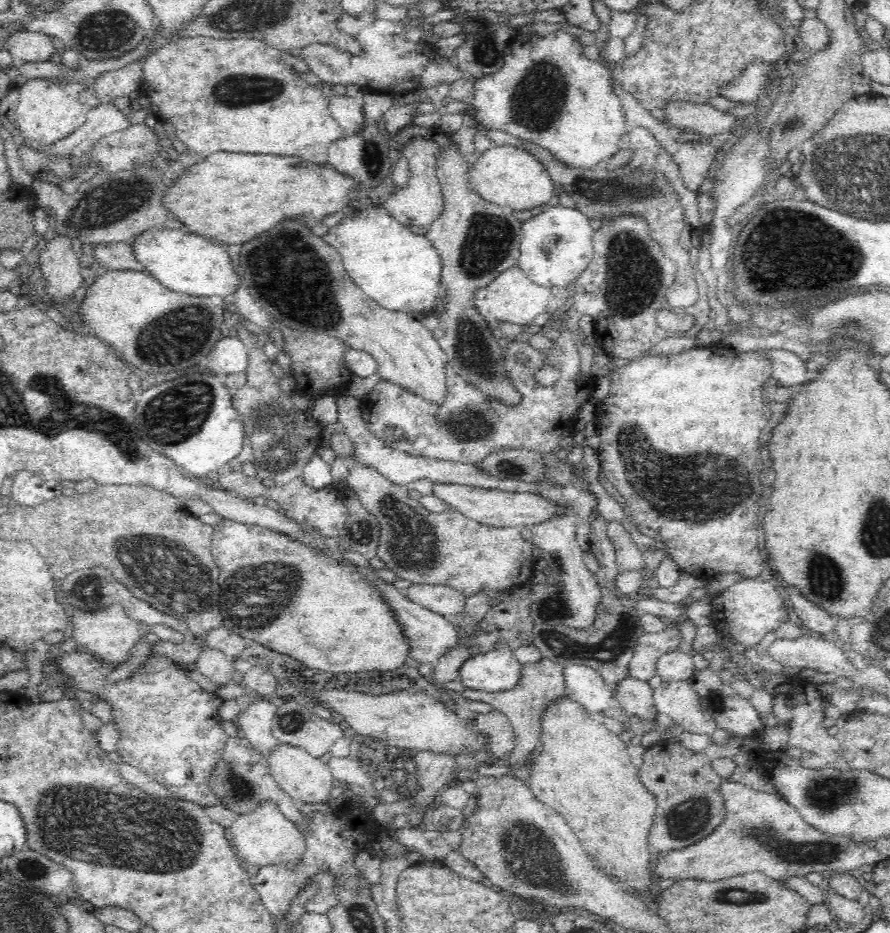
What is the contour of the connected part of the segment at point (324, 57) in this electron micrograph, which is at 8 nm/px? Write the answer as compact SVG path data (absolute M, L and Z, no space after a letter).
M375 3L364 8L360 14L341 13L336 18L336 27L346 36L358 41L362 50L352 54L348 48L330 46L329 43L312 42L302 49L302 58L307 70L320 78L321 84L356 84L364 90L388 93L412 92L421 84L421 76L435 54L434 42L406 40L406 32L416 23L412 16L400 22L378 19Z

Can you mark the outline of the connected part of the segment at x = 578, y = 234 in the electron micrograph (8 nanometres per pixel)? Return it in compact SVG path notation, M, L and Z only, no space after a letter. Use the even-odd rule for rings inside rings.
M551 205L540 214L523 222L520 254L517 265L524 274L540 286L568 286L572 284L592 260L595 230L582 211Z

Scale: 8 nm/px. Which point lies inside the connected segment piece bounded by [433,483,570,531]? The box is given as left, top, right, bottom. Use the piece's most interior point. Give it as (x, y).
(494, 507)

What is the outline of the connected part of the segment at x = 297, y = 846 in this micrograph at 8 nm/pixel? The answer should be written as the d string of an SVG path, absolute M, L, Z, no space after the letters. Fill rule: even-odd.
M263 799L258 807L236 816L227 833L235 853L246 867L260 868L274 862L294 866L294 863L299 862L299 856L306 851L305 836L298 830L298 824L282 814L278 806L269 799Z

